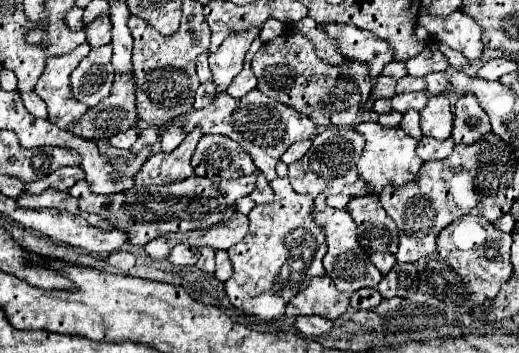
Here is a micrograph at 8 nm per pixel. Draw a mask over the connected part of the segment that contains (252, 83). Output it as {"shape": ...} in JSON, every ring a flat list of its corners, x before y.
{"shape":[[255,38,255,40,251,42,251,46,249,46,249,50,247,50,247,54,245,54,245,66,243,66,243,70,233,78,231,86,227,88,227,92,229,92,233,98,243,96,243,94,251,92,251,90,257,86,255,74,253,74,253,70,251,70,251,58,253,58,253,54,261,48,261,44,263,44,261,38]]}

